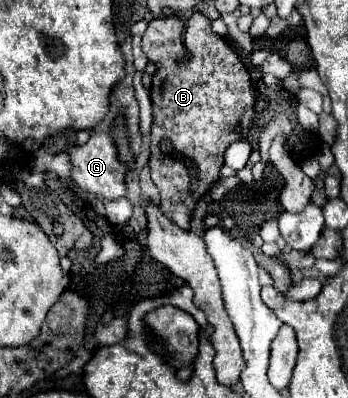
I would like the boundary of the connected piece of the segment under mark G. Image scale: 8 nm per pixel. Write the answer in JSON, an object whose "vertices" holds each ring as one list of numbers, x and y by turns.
{"vertices":[[92,133,86,145,70,149,70,157,72,157,72,177,80,189,96,193,104,199,120,199,126,195,126,181,124,181,126,167,118,159,116,141,112,139,112,135]]}

